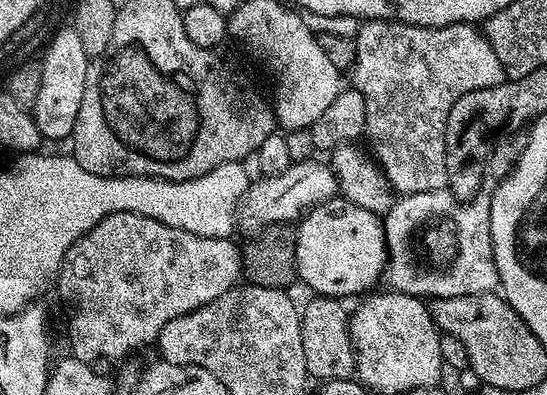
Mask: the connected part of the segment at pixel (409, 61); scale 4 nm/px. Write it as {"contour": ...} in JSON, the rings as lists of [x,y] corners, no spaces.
{"contour":[[[369,18],[361,24],[354,40],[351,82],[363,96],[370,93],[382,97],[390,91],[390,83],[402,83],[402,75],[420,75],[420,71],[444,71],[444,77],[454,83],[454,87],[471,87],[472,90],[501,83],[506,77],[504,65],[490,47],[487,37],[471,22],[428,28]]]}

